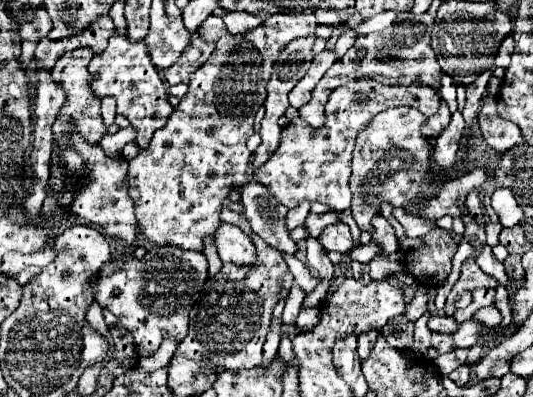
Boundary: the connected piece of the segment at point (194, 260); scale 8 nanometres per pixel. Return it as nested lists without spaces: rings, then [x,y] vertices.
[[[151,247],[143,259],[131,259],[111,277],[99,277],[95,285],[95,301],[107,307],[121,325],[131,331],[139,355],[155,353],[163,337],[181,341],[187,333],[189,311],[207,281],[207,261],[203,253]]]

